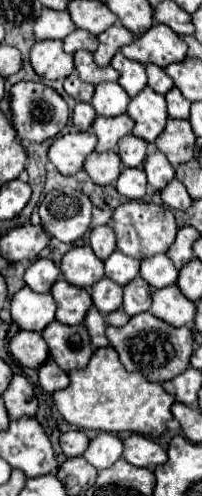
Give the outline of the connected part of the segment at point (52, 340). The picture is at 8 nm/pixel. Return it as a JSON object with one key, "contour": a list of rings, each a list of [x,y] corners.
{"contour":[[[53,320],[41,334],[49,346],[51,358],[65,372],[85,368],[95,352],[95,346],[91,344],[91,338],[83,324],[67,326]]]}

